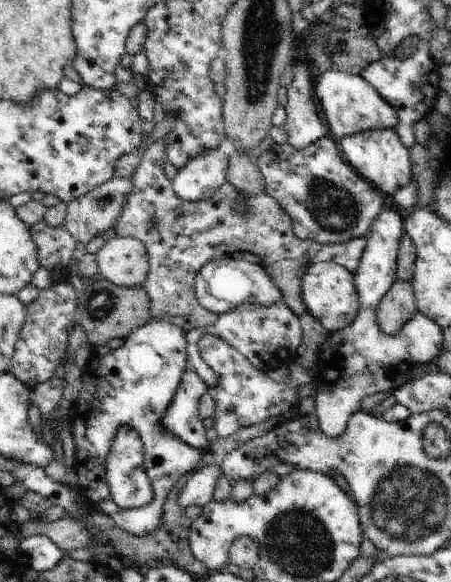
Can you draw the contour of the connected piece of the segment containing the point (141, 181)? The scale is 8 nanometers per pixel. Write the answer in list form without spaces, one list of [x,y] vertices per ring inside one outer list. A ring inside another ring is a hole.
[[[164,137],[164,139],[160,139],[160,141],[158,141],[158,139],[156,139],[156,141],[154,141],[154,143],[152,143],[152,145],[148,145],[148,149],[146,149],[146,151],[144,151],[144,155],[142,155],[142,161],[140,161],[140,165],[138,165],[138,167],[136,169],[136,173],[134,173],[134,189],[132,189],[132,193],[130,193],[130,195],[128,195],[128,201],[126,201],[126,205],[124,205],[124,207],[126,207],[126,209],[122,209],[122,215],[118,214],[117,218],[114,220],[114,223],[113,223],[114,231],[116,232],[117,236],[120,236],[120,237],[132,236],[136,239],[139,239],[140,241],[142,241],[142,243],[144,243],[144,245],[146,245],[147,252],[149,253],[150,263],[152,264],[152,270],[151,270],[151,273],[149,273],[147,275],[147,281],[144,283],[144,288],[149,293],[149,298],[151,301],[151,308],[150,308],[149,312],[150,312],[151,317],[154,317],[154,319],[172,319],[172,323],[176,323],[176,325],[180,325],[180,327],[182,327],[182,329],[184,329],[184,331],[186,331],[187,333],[189,331],[194,330],[194,329],[198,329],[198,328],[202,329],[202,328],[208,327],[208,325],[214,325],[214,321],[218,321],[218,315],[216,315],[216,313],[212,313],[211,311],[208,311],[207,309],[204,309],[200,305],[200,303],[198,303],[198,300],[196,299],[196,294],[195,294],[195,279],[196,279],[196,275],[198,275],[198,272],[200,271],[200,269],[202,269],[202,267],[204,267],[207,263],[210,263],[210,261],[215,261],[217,259],[224,259],[224,257],[231,257],[232,259],[237,259],[237,260],[248,260],[249,262],[260,264],[263,266],[276,263],[276,261],[280,261],[280,260],[283,260],[286,258],[291,258],[292,260],[298,260],[300,262],[302,262],[303,264],[306,264],[308,266],[311,266],[312,264],[315,264],[318,262],[334,261],[334,263],[340,264],[342,267],[345,267],[346,269],[348,269],[348,271],[350,271],[350,273],[352,273],[352,275],[354,275],[354,273],[356,273],[356,269],[358,269],[358,267],[360,267],[360,260],[361,260],[364,248],[366,247],[366,244],[368,243],[369,237],[360,237],[360,239],[352,239],[352,241],[350,241],[350,243],[335,243],[335,244],[323,244],[323,243],[316,243],[315,241],[312,241],[312,240],[300,239],[294,233],[293,223],[292,223],[291,217],[287,213],[284,213],[282,206],[271,195],[268,195],[266,191],[262,192],[261,194],[258,194],[257,196],[254,196],[253,198],[247,198],[247,197],[244,197],[244,195],[242,195],[231,183],[228,183],[227,181],[224,182],[224,185],[216,193],[214,193],[214,195],[212,195],[212,197],[210,197],[210,199],[207,199],[203,203],[201,203],[201,202],[190,203],[190,201],[184,201],[184,199],[182,199],[176,195],[176,193],[172,187],[172,182],[170,180],[168,180],[166,178],[166,175],[164,174],[164,170],[162,169],[162,167],[164,166],[165,161],[166,161],[166,137]],[[238,199],[240,199],[240,201],[242,201],[242,203],[244,203],[244,213],[240,213],[240,211],[234,211],[234,201],[238,201]]]

